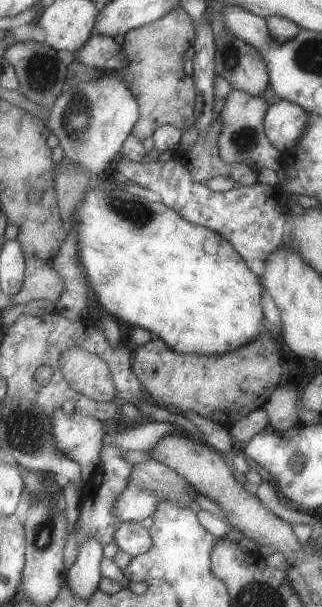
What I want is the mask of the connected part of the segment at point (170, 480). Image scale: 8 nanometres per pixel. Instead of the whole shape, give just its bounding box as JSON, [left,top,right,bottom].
[113,458,200,523]

